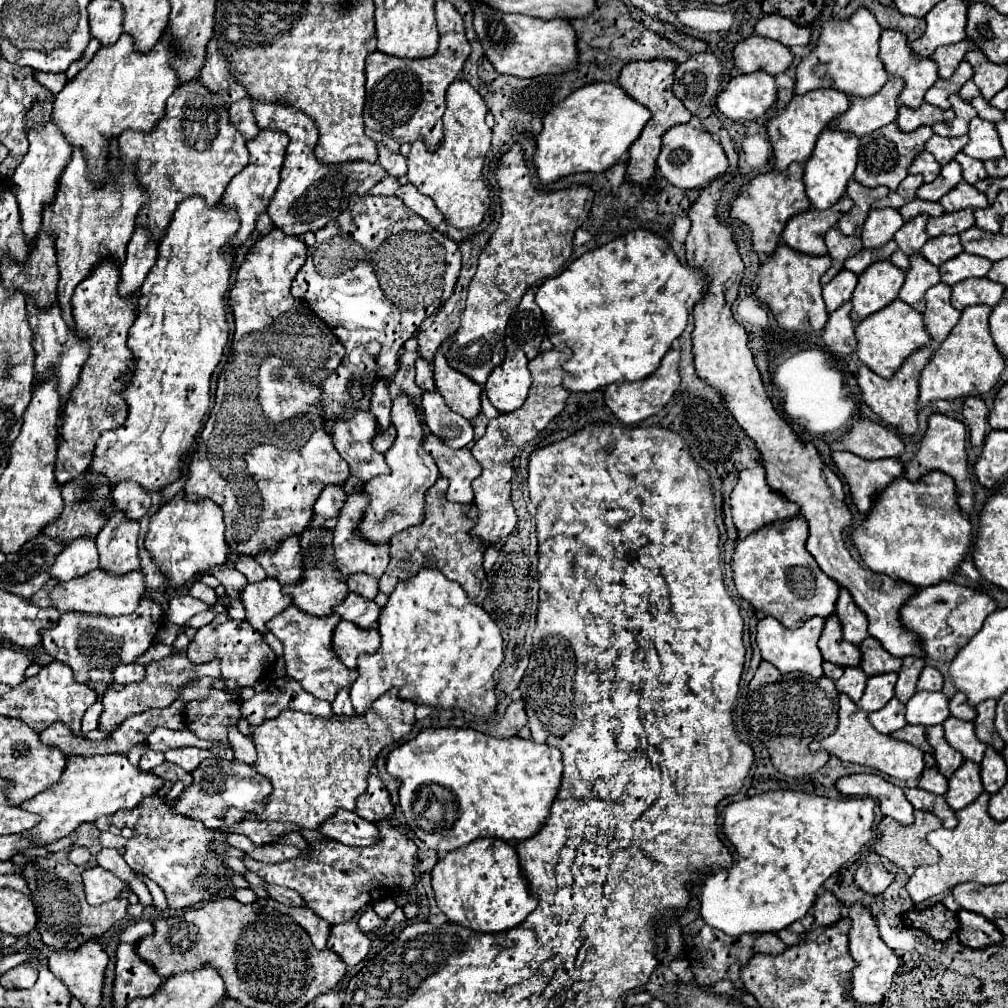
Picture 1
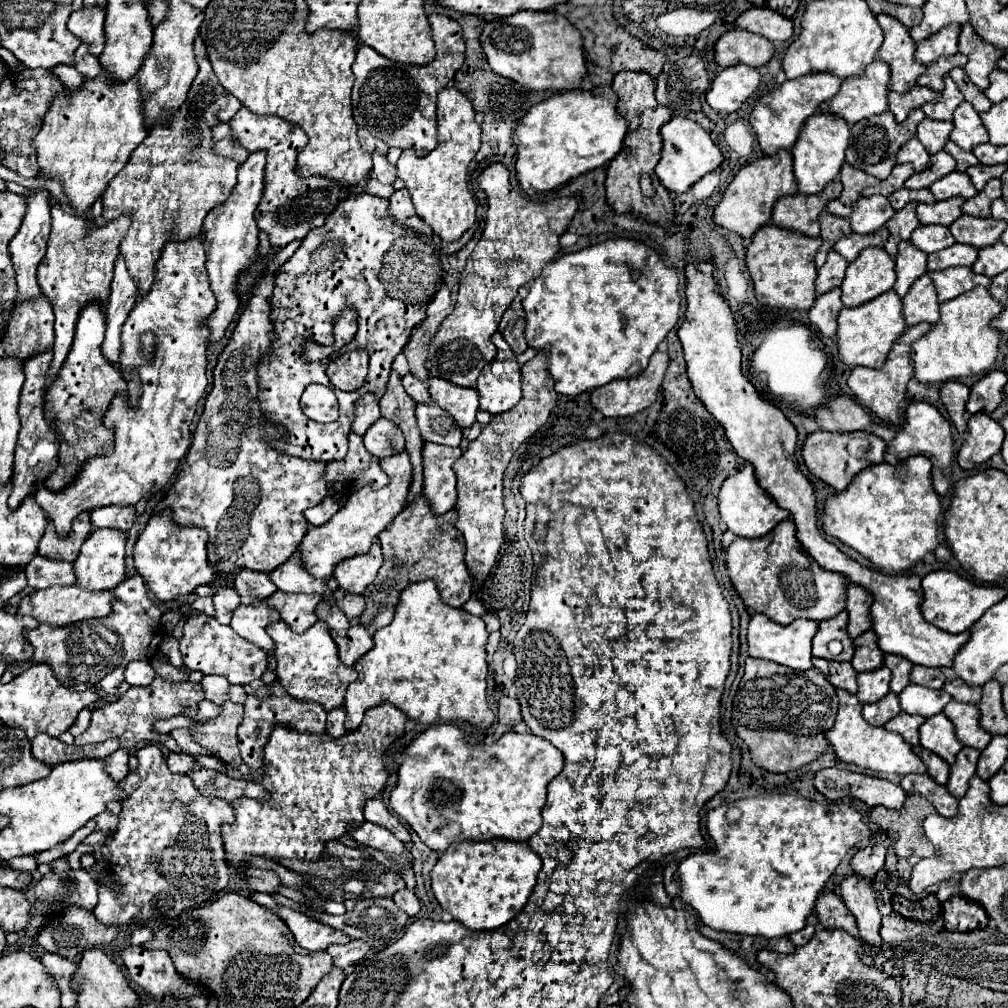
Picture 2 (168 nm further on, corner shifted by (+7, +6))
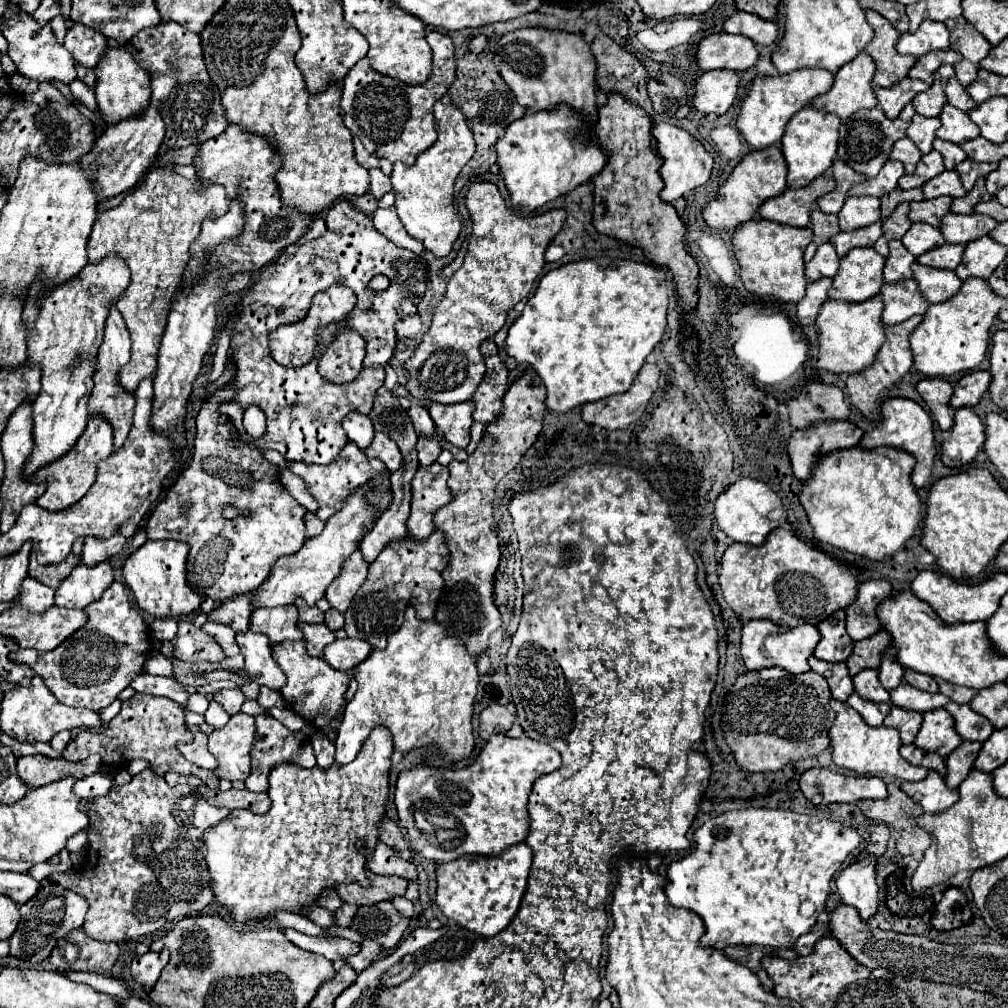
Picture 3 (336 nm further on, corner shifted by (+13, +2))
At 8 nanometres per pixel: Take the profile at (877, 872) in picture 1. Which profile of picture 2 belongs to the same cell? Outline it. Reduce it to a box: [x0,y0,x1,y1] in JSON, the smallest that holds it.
[851,844,885,882]

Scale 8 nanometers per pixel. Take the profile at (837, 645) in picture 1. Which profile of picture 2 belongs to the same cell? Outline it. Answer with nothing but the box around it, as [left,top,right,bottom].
[813,612,853,662]

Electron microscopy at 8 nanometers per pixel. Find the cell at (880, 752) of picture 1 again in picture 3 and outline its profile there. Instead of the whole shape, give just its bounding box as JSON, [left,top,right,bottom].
[829,698,929,782]

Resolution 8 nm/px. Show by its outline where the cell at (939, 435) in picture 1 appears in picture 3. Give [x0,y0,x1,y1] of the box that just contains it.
[859,398,935,488]

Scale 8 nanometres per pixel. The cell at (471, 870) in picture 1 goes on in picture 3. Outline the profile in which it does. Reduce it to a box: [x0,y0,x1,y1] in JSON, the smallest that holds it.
[437,842,533,936]

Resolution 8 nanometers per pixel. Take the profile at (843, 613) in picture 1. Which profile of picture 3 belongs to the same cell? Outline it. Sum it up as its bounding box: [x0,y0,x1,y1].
[845,580,893,640]

